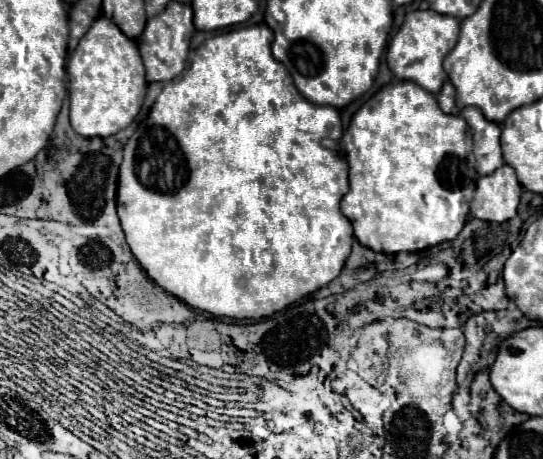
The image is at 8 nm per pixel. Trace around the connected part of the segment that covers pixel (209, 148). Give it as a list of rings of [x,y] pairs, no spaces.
[[[267,24],[233,28],[229,32],[215,34],[205,40],[185,68],[181,76],[167,82],[157,96],[149,116],[147,116],[147,138],[131,138],[123,150],[123,162],[119,170],[119,190],[117,190],[117,214],[127,236],[127,244],[141,268],[155,280],[165,292],[183,300],[191,308],[205,310],[217,318],[267,318],[273,312],[283,310],[291,302],[327,286],[343,268],[351,244],[353,228],[351,222],[341,214],[339,200],[347,192],[347,162],[339,152],[323,146],[323,140],[339,140],[343,134],[339,112],[333,106],[321,106],[309,102],[293,84],[287,68],[271,56],[273,32]]]

